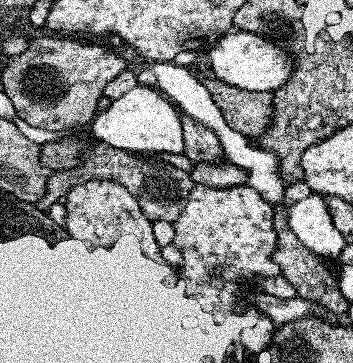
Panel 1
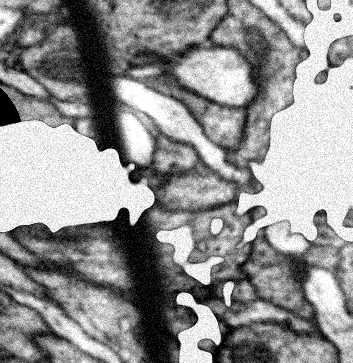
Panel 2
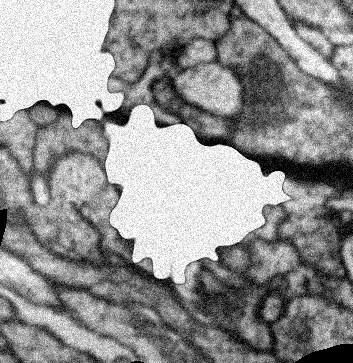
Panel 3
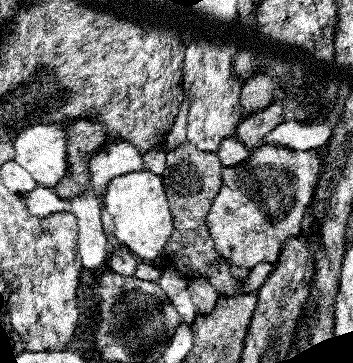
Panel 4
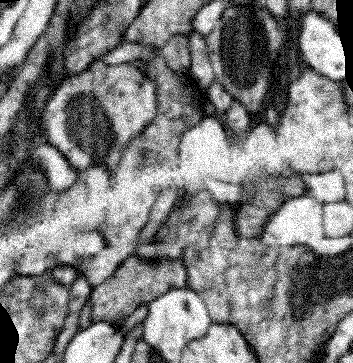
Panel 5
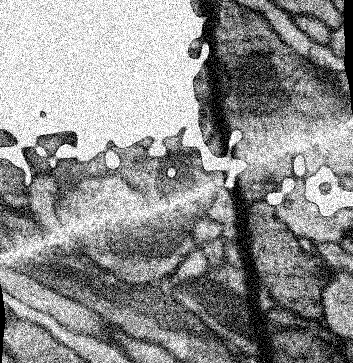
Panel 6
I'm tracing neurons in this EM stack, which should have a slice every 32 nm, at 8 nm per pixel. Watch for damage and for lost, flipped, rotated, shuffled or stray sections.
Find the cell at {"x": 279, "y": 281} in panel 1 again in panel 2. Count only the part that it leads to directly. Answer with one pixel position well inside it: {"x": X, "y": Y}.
{"x": 240, "y": 290}

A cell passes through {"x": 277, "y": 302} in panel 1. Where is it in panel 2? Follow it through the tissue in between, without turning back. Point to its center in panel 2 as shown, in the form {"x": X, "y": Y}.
{"x": 237, "y": 314}

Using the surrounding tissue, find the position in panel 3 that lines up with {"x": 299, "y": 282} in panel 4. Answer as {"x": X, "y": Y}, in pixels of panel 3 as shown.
{"x": 53, "y": 232}

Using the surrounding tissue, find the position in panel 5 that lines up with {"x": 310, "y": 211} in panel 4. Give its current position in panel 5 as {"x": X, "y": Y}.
{"x": 50, "y": 94}

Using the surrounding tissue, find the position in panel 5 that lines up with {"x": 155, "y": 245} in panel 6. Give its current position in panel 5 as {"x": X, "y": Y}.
{"x": 81, "y": 127}

